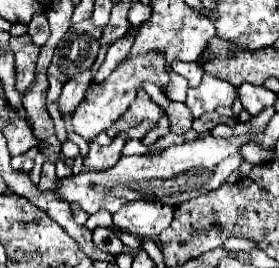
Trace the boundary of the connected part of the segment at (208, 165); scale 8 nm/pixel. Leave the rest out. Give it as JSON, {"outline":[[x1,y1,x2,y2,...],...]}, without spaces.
{"outline":[[263,132,233,138,205,136,201,140,195,140,193,144,171,146,159,156,127,156,105,172,83,170,75,176,57,178,53,192,69,204,79,204,87,214,95,214,97,210,109,210,111,214,115,214,125,202,133,200,159,200,163,204,177,206,185,200,217,190,221,184,225,184,227,176,243,162,237,154,237,148,247,144,247,140,259,140,261,136]]}

